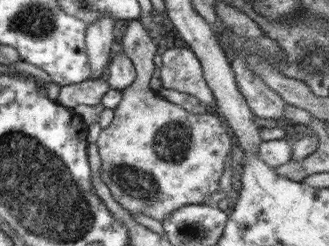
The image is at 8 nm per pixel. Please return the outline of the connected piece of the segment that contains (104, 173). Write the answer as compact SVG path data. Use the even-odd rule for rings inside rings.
M132 20L119 31L121 50L134 67L134 80L121 90L121 99L112 109L113 118L104 129L100 129L95 148L100 157L99 177L108 187L111 197L130 214L142 214L161 222L167 214L180 207L200 205L218 188L218 178L222 172L222 158L230 150L230 138L224 132L220 120L210 113L192 114L180 105L172 104L149 87L154 72L152 56L157 47L143 29L139 20Z

